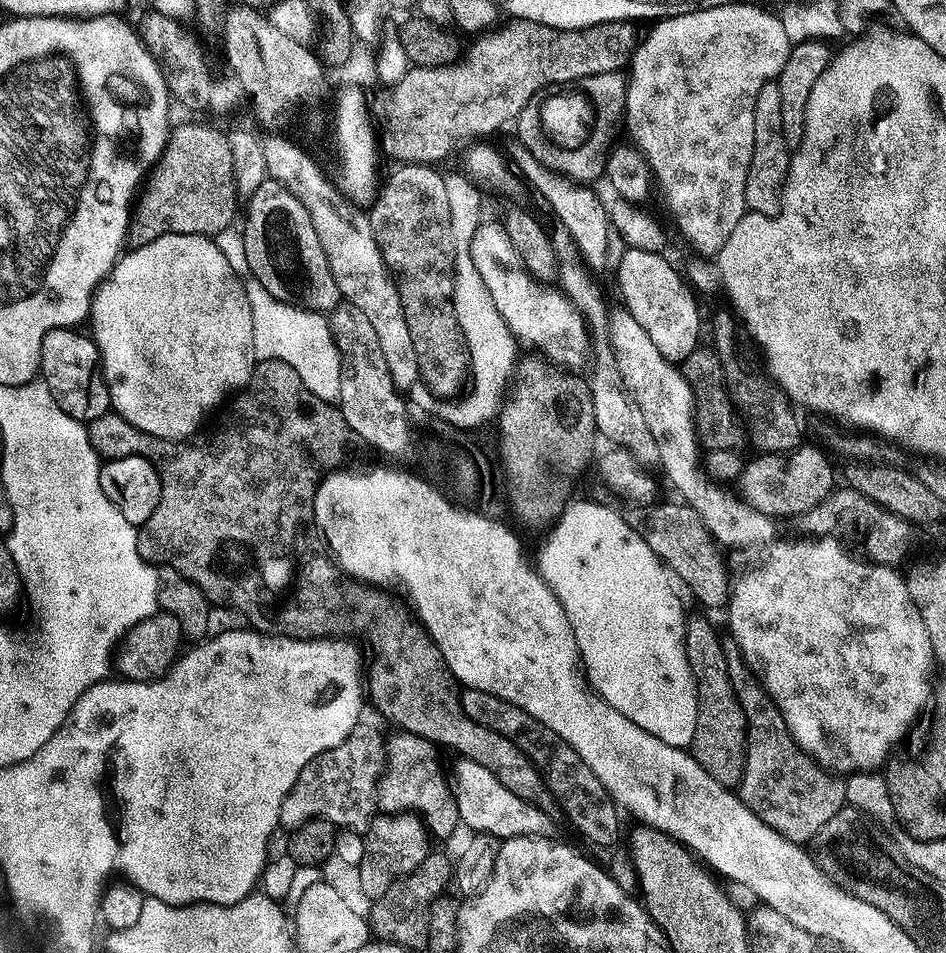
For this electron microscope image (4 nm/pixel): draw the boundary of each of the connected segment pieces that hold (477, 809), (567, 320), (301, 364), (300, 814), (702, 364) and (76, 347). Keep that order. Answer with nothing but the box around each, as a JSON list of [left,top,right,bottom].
[[454,758,557,838],[466,223,589,368],[244,276,340,399],[279,722,386,833],[678,346,746,452],[40,327,112,422]]

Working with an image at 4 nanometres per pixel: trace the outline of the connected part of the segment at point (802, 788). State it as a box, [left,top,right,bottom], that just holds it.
[723,638,846,846]

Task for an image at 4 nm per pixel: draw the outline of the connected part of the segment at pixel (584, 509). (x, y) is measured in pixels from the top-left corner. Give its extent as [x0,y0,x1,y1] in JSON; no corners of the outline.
[538,500,698,749]

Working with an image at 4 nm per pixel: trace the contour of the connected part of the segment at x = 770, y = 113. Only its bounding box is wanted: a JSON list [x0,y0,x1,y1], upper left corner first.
[744,82,790,216]

